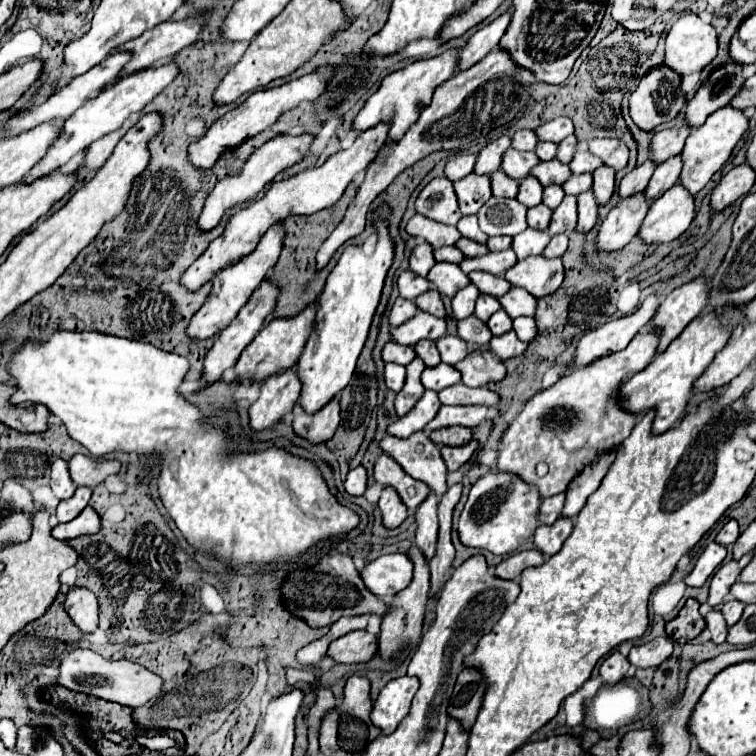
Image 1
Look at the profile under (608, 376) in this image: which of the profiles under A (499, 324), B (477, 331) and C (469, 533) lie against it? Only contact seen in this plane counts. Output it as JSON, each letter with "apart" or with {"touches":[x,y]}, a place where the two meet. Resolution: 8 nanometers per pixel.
{"A":"apart","B":"apart","C":{"touches":[521,480]}}

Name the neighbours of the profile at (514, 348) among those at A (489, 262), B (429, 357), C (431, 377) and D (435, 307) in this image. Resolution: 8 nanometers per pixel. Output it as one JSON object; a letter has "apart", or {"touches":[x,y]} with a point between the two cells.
{"A":"apart","B":"apart","C":"apart","D":"apart"}

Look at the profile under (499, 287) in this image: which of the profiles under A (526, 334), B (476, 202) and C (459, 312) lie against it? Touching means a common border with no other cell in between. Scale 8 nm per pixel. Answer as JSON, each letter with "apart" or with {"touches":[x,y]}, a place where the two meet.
{"A":"apart","B":"apart","C":{"touches":[476,287]}}

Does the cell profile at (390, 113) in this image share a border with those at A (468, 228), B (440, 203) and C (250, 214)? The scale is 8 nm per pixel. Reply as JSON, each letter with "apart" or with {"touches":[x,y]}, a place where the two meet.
{"A":"apart","B":"apart","C":{"touches":[378,124]}}

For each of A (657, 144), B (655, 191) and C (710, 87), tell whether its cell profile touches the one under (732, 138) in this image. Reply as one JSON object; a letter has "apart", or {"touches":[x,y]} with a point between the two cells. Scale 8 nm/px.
{"A":{"touches":[685,141]},"B":{"touches":[680,169]},"C":{"touches":[711,114]}}

